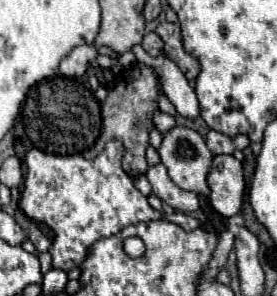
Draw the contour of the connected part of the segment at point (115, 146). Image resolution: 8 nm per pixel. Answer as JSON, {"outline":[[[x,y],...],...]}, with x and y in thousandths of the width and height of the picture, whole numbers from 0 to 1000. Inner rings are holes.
{"outline":[[[415,470],[329,544],[292,524],[177,524],[141,503],[97,517],[97,605],[69,693],[105,740],[155,747],[199,780],[191,909],[256,916],[343,814],[401,801],[458,760],[581,733],[581,713],[552,706],[531,666],[487,639],[480,605],[437,564],[437,530],[444,497]]]}

